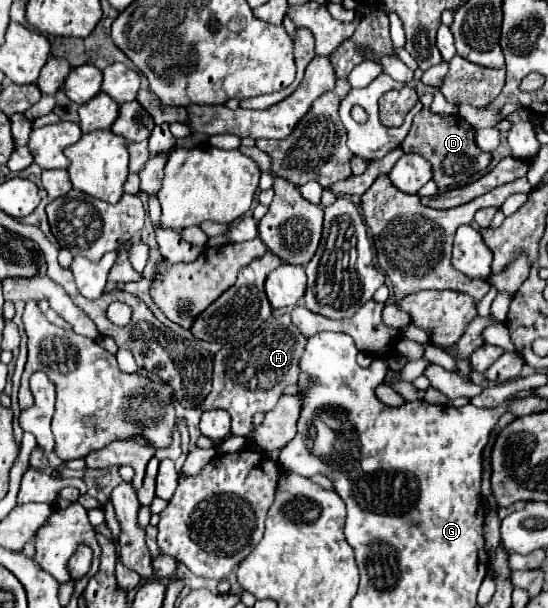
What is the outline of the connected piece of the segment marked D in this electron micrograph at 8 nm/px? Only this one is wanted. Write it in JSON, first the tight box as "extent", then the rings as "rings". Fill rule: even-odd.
{"extent":[401,109,493,191],"rings":[[[429,109],[415,115],[413,127],[411,127],[409,135],[403,139],[401,149],[405,153],[419,153],[421,157],[425,157],[431,163],[433,181],[437,183],[439,191],[467,185],[469,181],[473,181],[473,177],[477,177],[481,171],[485,171],[493,161],[491,153],[485,153],[477,147],[475,129],[465,119],[461,119],[459,115],[429,113]]]}

